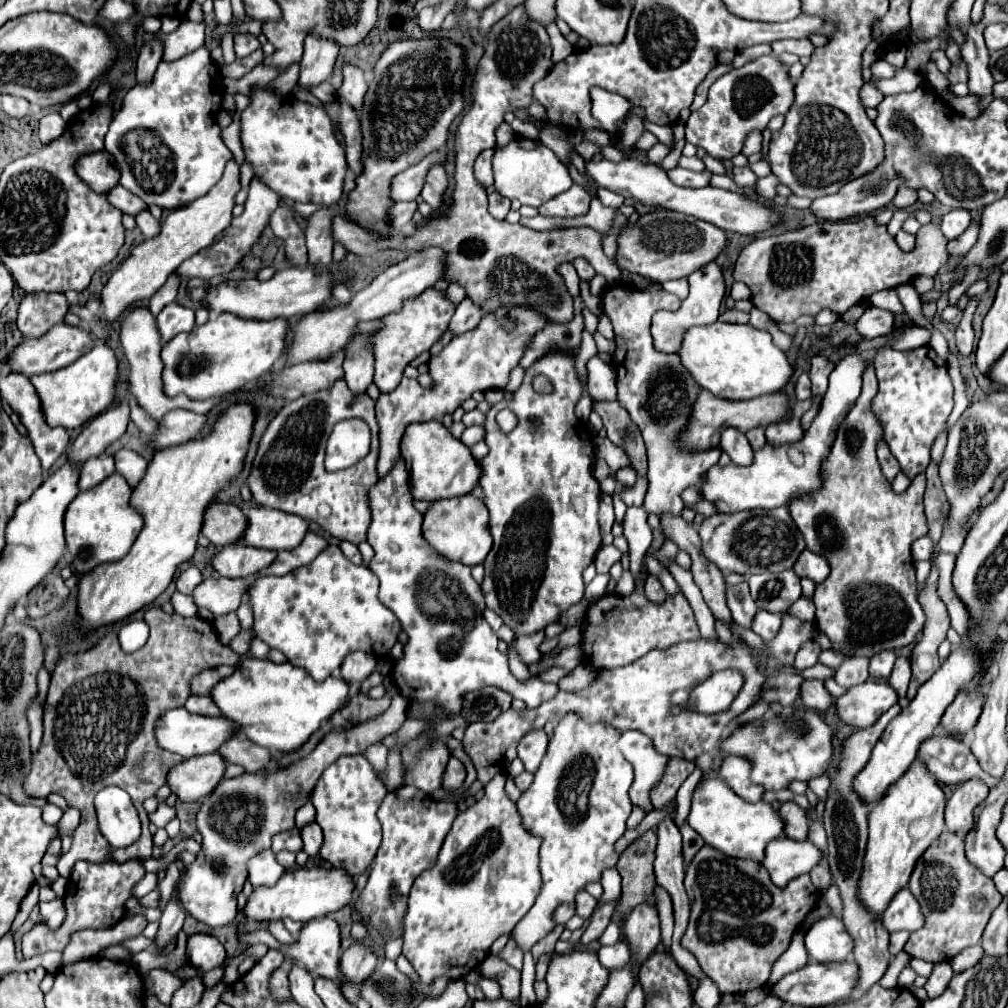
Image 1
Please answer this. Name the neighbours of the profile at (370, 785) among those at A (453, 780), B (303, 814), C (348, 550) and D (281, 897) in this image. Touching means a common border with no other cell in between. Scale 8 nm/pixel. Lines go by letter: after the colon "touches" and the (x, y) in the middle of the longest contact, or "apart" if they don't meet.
A: apart
B: touches (315, 810)
C: apart
D: touches (342, 870)

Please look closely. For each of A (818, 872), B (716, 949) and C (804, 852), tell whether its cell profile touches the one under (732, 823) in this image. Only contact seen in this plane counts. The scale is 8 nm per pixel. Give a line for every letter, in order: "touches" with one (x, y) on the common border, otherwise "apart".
A: apart
B: touches (730, 855)
C: touches (767, 844)

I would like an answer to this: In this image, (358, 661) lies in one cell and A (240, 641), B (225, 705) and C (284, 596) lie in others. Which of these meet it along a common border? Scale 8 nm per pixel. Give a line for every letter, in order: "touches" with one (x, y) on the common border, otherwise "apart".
A: apart
B: touches (347, 683)
C: touches (358, 650)

